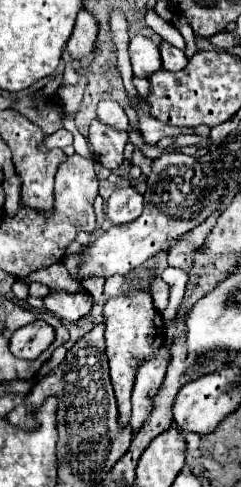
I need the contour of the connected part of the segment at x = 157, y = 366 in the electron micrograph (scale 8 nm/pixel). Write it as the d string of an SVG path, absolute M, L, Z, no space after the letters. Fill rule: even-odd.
M165 342L155 354L151 354L149 360L145 360L135 376L135 386L133 386L133 414L131 414L131 422L129 426L137 432L145 418L151 414L153 408L153 396L159 392L165 372L167 372L167 364L169 364L169 342Z

